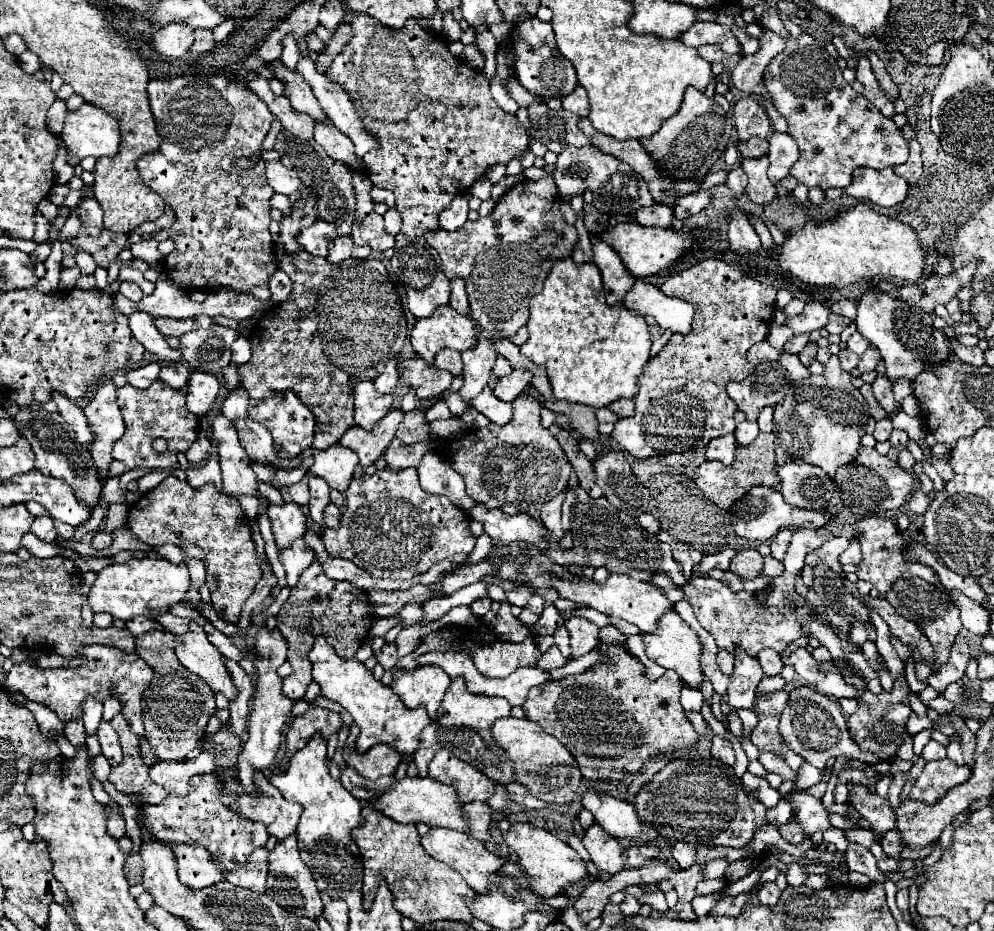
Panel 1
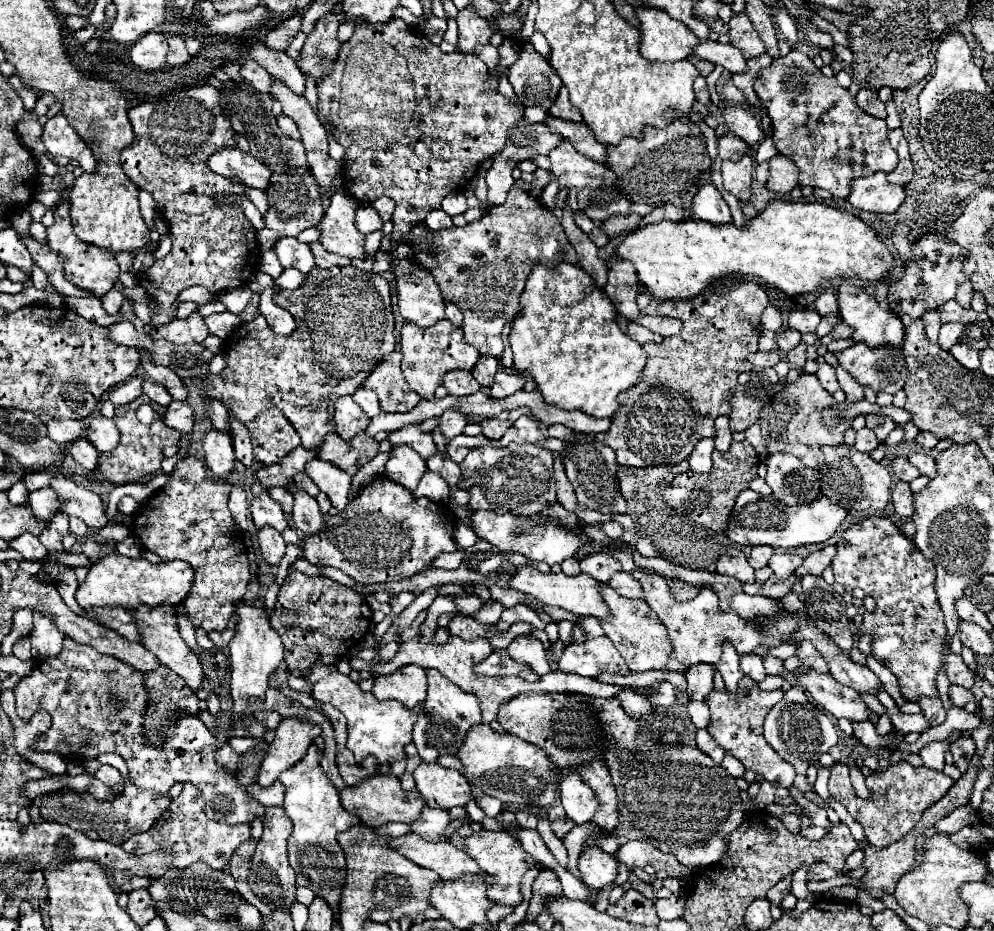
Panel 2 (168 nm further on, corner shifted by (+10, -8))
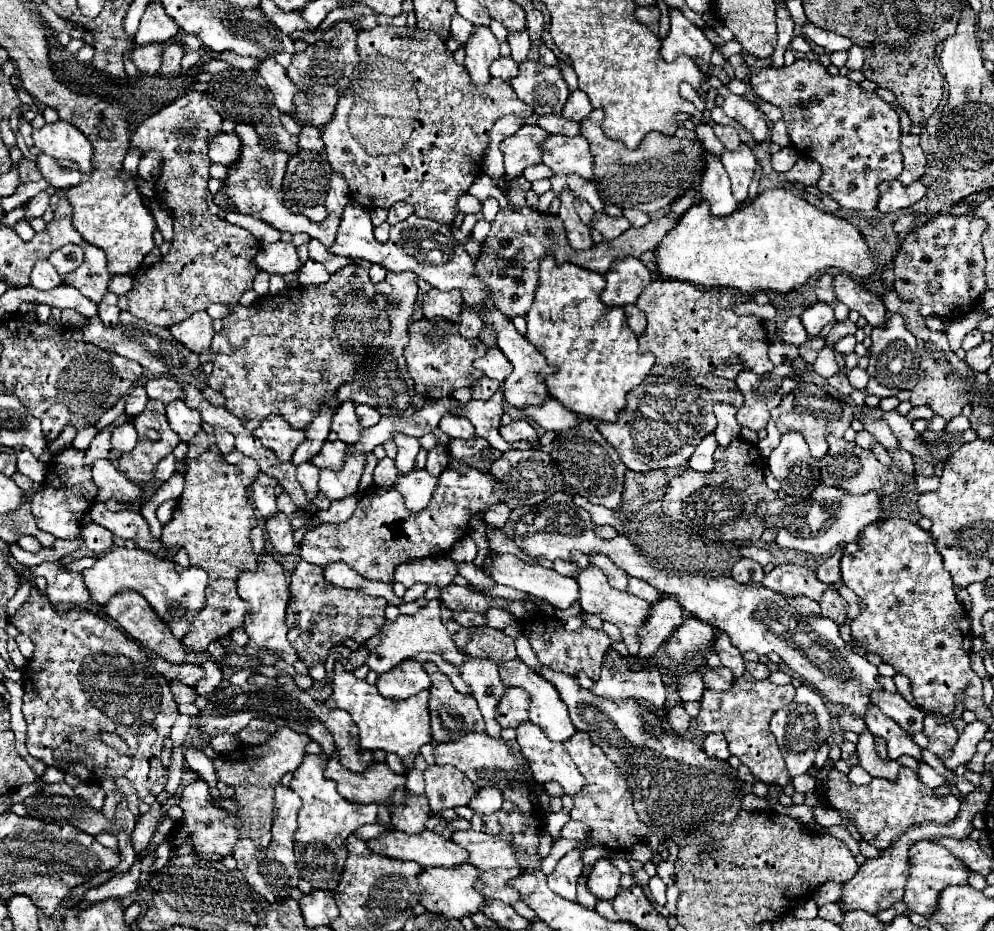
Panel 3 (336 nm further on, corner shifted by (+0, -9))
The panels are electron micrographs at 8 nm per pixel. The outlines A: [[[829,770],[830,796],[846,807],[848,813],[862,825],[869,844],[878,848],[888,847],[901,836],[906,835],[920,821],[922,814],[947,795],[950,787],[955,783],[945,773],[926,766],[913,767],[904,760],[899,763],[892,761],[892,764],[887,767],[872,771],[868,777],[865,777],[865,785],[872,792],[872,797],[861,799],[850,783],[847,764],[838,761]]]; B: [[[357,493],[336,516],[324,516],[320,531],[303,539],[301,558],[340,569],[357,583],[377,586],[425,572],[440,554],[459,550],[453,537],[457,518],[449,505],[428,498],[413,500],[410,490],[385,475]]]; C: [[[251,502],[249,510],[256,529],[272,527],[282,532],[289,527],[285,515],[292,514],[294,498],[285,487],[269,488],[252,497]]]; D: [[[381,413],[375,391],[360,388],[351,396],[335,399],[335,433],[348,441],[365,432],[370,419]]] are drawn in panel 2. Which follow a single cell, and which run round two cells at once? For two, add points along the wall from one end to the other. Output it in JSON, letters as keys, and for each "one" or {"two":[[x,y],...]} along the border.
{"A":"one","B":"one","C":{"two":[[267,490],[281,506],[281,510],[285,514]]},"D":{"two":[[352,396],[354,402],[370,418]]}}

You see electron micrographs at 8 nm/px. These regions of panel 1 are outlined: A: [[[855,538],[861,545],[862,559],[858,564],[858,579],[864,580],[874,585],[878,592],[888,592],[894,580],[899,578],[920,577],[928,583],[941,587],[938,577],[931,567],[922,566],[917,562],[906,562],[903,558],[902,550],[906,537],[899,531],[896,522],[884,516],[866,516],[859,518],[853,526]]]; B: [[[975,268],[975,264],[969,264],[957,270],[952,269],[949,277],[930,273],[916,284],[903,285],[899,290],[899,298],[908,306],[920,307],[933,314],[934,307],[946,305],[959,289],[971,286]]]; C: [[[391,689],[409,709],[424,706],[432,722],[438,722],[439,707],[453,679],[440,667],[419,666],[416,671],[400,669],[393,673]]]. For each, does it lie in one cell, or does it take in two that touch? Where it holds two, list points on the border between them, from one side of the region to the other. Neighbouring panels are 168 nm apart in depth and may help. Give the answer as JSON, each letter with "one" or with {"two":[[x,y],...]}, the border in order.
{"A":"one","B":"one","C":"one"}

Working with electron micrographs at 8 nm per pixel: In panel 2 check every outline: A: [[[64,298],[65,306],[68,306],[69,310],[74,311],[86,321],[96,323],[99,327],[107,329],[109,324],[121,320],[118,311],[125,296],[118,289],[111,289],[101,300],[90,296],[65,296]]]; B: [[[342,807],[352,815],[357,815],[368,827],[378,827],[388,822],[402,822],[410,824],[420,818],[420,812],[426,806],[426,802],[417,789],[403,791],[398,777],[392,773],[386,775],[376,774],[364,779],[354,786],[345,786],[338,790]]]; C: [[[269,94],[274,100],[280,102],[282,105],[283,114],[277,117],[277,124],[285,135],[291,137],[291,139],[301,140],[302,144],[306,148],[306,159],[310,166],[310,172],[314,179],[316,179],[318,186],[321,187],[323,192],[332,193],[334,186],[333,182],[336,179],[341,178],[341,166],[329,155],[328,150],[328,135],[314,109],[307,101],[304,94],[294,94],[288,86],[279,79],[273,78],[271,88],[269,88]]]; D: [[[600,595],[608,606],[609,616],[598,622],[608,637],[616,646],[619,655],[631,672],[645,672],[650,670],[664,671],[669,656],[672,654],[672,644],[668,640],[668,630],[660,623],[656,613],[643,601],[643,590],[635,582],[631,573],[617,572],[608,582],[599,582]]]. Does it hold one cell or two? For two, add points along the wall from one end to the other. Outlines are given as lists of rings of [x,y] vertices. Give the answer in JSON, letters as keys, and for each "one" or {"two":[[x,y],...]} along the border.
{"A":{"two":[[101,300],[100,305],[109,314],[118,314]]},"B":"one","C":{"two":[[282,114],[285,114],[295,124],[301,139]]},"D":{"two":[[607,584],[623,596],[642,599]]}}

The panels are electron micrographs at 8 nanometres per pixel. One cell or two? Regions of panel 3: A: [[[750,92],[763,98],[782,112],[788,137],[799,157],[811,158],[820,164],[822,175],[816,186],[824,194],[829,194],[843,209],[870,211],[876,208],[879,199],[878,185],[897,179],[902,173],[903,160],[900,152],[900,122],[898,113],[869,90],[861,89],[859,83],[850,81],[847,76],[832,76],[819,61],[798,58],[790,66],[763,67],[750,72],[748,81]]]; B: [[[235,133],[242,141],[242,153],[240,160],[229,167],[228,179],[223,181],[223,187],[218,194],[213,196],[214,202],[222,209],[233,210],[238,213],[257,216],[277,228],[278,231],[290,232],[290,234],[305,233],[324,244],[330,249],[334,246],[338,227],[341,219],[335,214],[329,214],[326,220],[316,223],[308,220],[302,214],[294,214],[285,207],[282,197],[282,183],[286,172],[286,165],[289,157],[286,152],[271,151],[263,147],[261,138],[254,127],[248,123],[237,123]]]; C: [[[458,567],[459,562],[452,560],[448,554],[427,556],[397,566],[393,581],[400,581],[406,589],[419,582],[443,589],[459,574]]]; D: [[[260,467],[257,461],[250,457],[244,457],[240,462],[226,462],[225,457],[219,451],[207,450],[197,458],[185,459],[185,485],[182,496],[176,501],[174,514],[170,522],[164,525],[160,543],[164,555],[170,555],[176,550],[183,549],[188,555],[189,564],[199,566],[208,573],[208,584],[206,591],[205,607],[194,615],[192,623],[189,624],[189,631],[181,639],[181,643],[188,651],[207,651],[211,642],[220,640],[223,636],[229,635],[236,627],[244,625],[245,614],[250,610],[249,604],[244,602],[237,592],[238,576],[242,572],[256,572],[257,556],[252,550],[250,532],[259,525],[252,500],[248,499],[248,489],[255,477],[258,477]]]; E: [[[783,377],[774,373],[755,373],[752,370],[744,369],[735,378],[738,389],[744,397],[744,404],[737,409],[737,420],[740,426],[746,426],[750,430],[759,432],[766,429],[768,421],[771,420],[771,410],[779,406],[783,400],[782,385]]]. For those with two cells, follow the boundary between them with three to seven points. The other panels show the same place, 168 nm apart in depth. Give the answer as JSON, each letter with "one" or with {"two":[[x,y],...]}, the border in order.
{"A":"one","B":"one","C":"one","D":"one","E":"one"}

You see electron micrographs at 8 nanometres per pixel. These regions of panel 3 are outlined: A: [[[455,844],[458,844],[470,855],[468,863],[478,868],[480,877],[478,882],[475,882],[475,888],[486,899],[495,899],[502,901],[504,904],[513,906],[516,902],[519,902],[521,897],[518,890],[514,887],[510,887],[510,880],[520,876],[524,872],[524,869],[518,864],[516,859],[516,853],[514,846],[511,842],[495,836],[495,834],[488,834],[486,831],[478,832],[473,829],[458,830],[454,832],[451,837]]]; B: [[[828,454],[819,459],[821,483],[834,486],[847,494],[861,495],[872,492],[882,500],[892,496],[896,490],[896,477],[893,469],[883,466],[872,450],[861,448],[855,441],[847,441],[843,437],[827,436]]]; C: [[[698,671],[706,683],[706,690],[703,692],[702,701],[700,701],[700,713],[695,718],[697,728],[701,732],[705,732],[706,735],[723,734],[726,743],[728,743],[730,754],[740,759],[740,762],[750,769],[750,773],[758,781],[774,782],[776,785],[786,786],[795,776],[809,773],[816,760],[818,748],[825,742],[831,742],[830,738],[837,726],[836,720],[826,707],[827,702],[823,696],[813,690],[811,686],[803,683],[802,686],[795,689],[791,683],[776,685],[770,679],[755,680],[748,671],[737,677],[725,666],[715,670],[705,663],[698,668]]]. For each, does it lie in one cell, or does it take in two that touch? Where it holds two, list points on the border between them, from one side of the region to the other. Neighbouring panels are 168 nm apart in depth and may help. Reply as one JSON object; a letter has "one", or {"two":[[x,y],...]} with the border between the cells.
{"A":"one","B":"one","C":{"two":[[795,689],[793,697],[771,716],[768,723],[784,760],[786,771],[791,778]]}}

